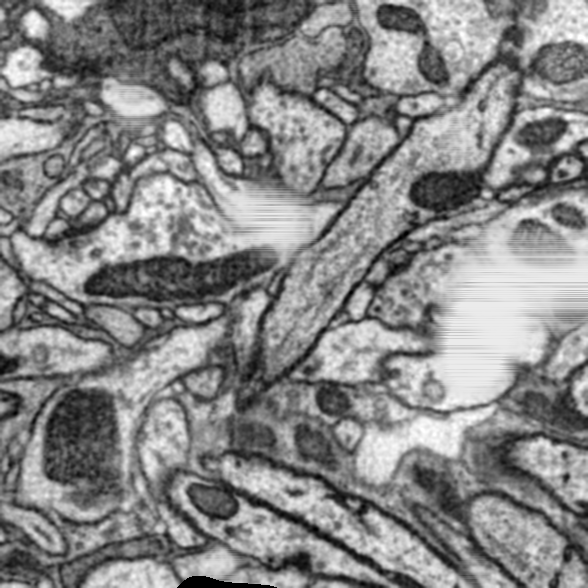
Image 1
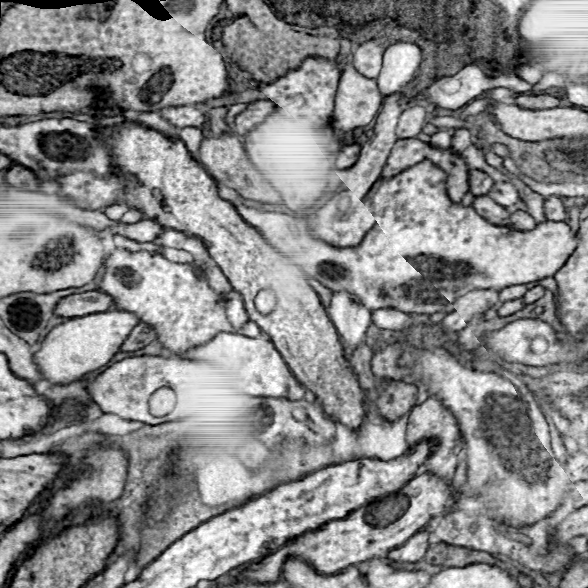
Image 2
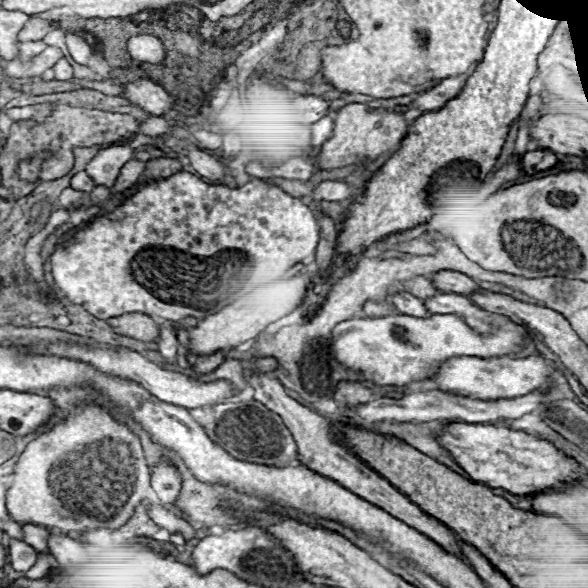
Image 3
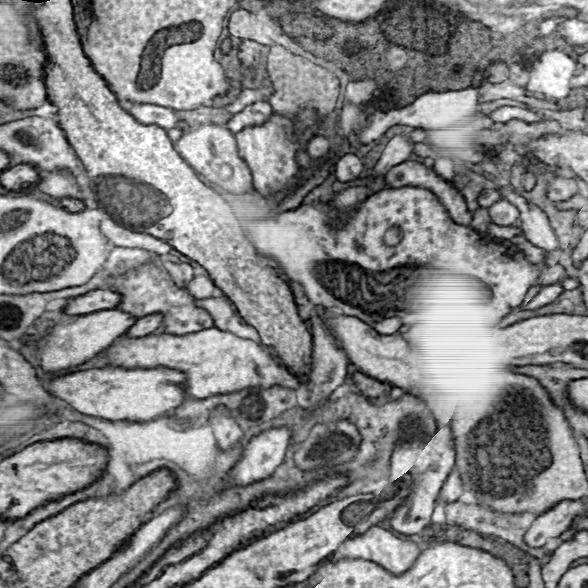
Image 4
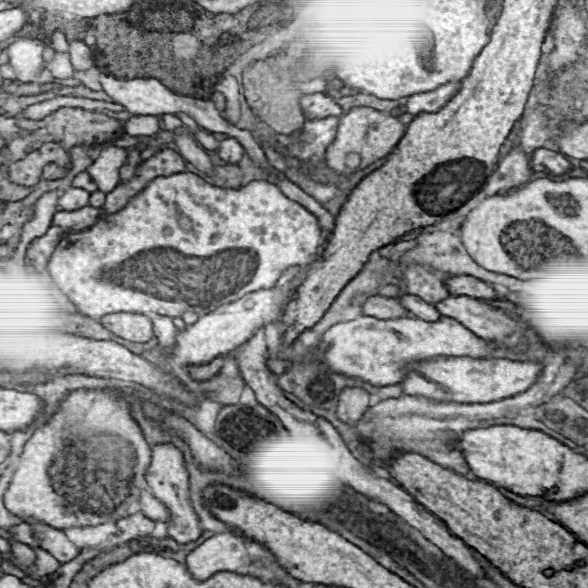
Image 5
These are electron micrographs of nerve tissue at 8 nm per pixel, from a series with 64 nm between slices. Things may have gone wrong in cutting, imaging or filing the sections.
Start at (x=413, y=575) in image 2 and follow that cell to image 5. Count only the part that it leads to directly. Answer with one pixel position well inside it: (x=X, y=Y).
(x=226, y=553)

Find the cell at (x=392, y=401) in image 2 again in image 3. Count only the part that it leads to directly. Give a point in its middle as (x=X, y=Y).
(x=204, y=365)

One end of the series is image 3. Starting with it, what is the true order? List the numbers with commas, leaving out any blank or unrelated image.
3, 5, 4, 1, 2

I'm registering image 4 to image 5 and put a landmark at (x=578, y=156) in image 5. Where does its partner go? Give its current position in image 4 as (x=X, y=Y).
(x=0, y=168)

